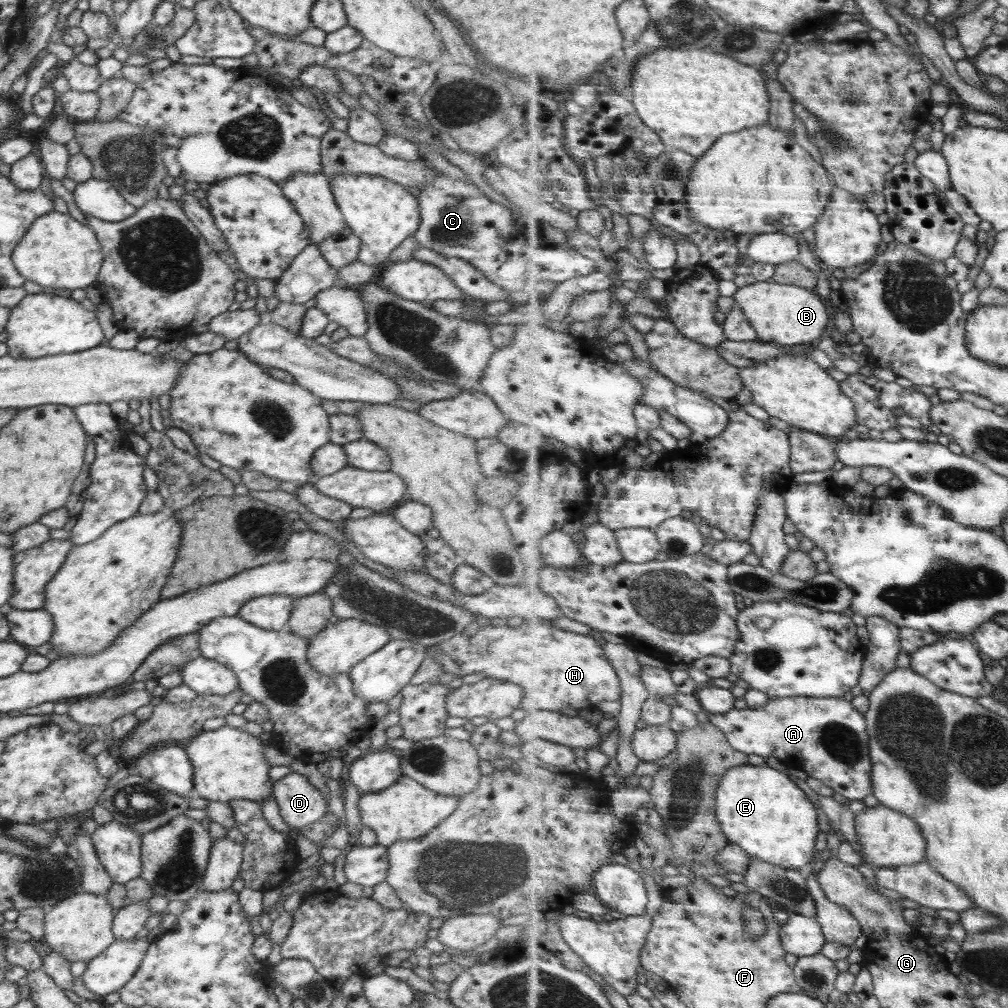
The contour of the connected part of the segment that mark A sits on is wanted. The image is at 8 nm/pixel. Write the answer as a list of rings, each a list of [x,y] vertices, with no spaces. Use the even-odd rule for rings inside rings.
[[[810,696],[778,698],[759,708],[732,710],[727,714],[709,714],[710,722],[726,732],[734,748],[746,755],[775,757],[781,761],[794,763],[806,776],[818,778],[827,786],[844,795],[850,801],[866,800],[874,795],[873,771],[875,768],[871,753],[871,737],[866,713],[855,708],[850,700],[843,697],[820,698]]]

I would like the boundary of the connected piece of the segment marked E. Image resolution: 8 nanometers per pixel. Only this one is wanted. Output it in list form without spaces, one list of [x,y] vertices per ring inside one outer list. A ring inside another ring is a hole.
[[[748,764],[734,768],[722,779],[717,792],[718,821],[732,843],[738,843],[752,857],[774,864],[801,869],[818,851],[820,813],[808,793],[790,776],[772,766]]]

